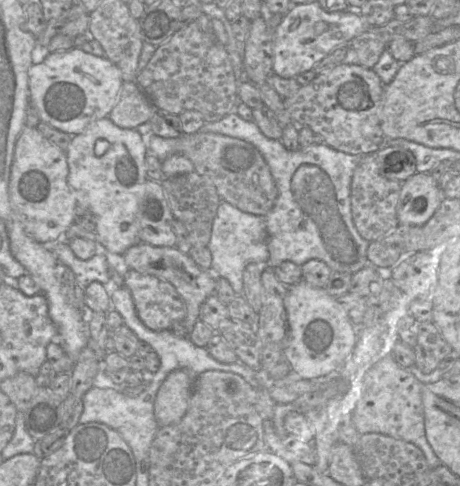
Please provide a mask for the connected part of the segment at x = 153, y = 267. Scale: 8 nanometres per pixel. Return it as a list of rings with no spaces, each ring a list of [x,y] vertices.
[[[138,243],[128,248],[122,257],[129,269],[165,280],[176,288],[186,306],[186,317],[181,323],[191,334],[200,320],[201,306],[210,295],[215,293],[215,274],[202,270],[190,256],[183,254],[177,247],[156,247],[148,243]]]

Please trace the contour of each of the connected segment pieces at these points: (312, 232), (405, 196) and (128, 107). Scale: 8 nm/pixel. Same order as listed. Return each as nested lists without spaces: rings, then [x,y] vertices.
[[[228,113],[216,122],[206,122],[198,132],[214,132],[250,142],[266,160],[279,192],[274,206],[264,216],[268,232],[267,266],[275,268],[284,261],[290,261],[302,267],[307,261],[317,259],[325,262],[334,272],[354,274],[370,265],[367,258],[370,242],[358,232],[351,211],[351,180],[364,155],[348,154],[326,143],[314,143],[306,148],[290,151],[281,140],[266,137],[254,121],[246,121],[237,113]]]
[[[416,173],[402,184],[399,203],[401,225],[424,228],[436,216],[444,201],[444,191],[429,173]]]
[[[123,82],[118,100],[109,114],[111,121],[120,128],[136,129],[148,122],[155,107],[136,82]]]

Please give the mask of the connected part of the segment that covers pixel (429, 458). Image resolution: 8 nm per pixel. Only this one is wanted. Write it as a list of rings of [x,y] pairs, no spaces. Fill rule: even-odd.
[[[385,356],[363,376],[351,420],[359,434],[382,433],[412,442],[421,450],[429,466],[436,466],[441,462],[425,437],[421,390],[422,383],[413,368],[403,368],[390,356]]]

